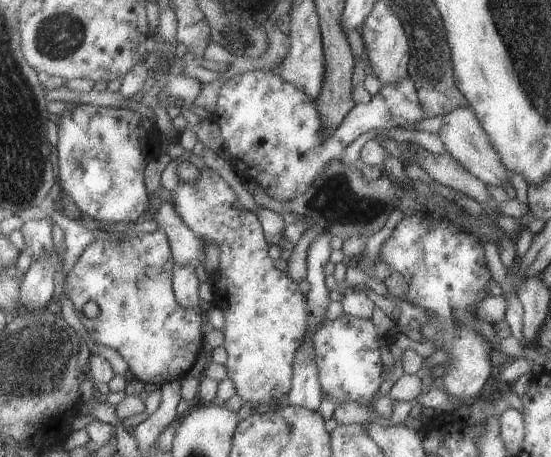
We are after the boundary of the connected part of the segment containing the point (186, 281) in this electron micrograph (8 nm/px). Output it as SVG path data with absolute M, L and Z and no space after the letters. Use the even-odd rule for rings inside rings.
M175 265L173 269L173 290L176 301L182 305L182 309L192 309L192 307L202 307L204 305L198 295L200 281L198 281L195 268L192 265L188 267Z

